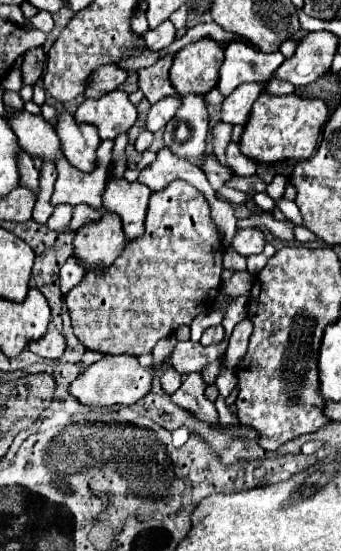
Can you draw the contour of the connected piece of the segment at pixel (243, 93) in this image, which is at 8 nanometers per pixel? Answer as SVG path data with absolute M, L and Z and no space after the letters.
M247 82L235 88L233 94L229 94L229 98L223 100L223 110L221 110L221 120L229 122L229 124L245 124L251 112L251 106L255 102L255 98L265 90L269 82Z

